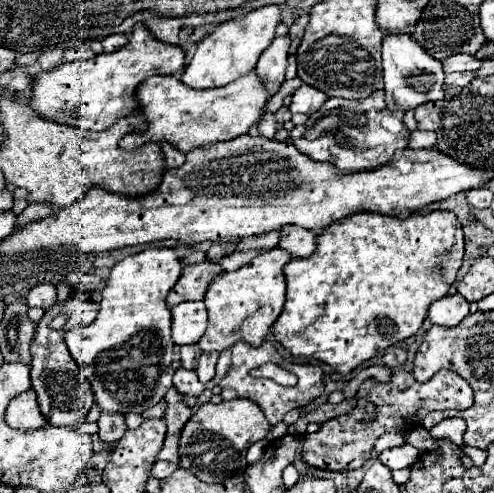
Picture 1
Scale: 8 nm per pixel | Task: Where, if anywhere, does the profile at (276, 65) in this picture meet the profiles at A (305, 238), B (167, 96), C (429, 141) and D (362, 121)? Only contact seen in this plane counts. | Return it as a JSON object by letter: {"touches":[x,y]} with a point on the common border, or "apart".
{"A":"apart","B":{"touches":[263,82]},"C":"apart","D":"apart"}

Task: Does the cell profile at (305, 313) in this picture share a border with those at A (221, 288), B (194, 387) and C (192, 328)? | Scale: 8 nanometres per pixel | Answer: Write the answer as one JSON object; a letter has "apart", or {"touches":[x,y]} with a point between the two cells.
{"A":{"touches":[285,292]},"B":"apart","C":"apart"}

